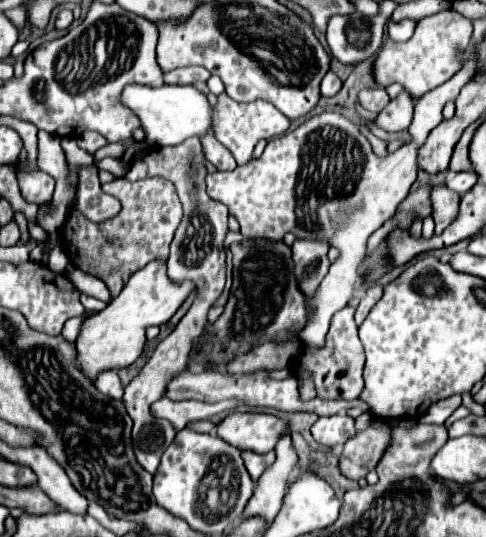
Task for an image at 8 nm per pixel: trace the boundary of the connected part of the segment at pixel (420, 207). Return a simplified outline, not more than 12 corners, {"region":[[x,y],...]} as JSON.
{"region":[[423,184],[399,204],[395,216],[375,230],[365,258],[397,226],[431,214],[431,184]]}

